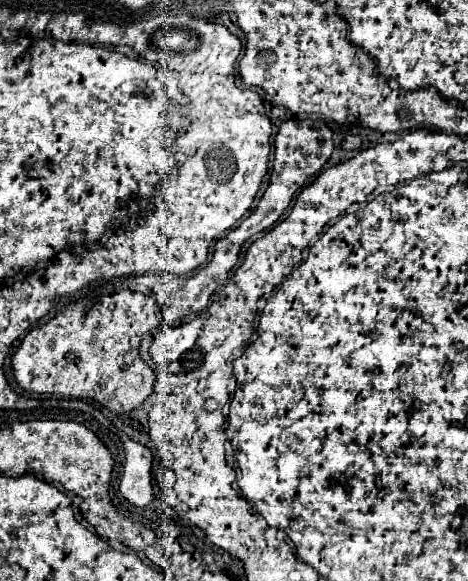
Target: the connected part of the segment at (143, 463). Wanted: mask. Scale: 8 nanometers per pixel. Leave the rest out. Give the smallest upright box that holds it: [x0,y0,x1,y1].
[118,434,152,508]

